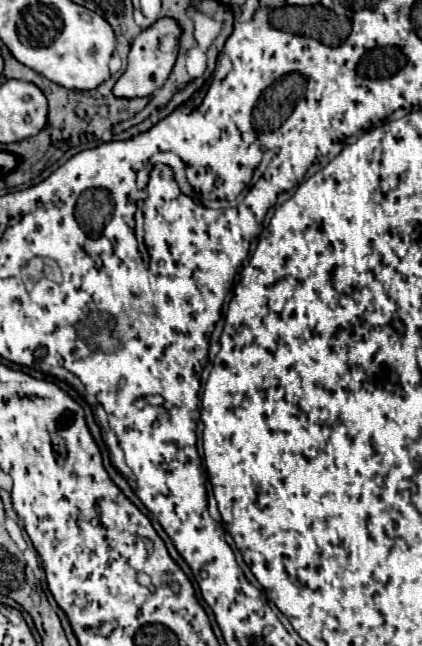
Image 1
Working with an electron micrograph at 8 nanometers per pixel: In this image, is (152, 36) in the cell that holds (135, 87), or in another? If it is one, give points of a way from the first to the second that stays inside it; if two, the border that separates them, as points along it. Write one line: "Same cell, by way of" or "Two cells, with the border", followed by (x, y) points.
Same cell, by way of (148, 62)

